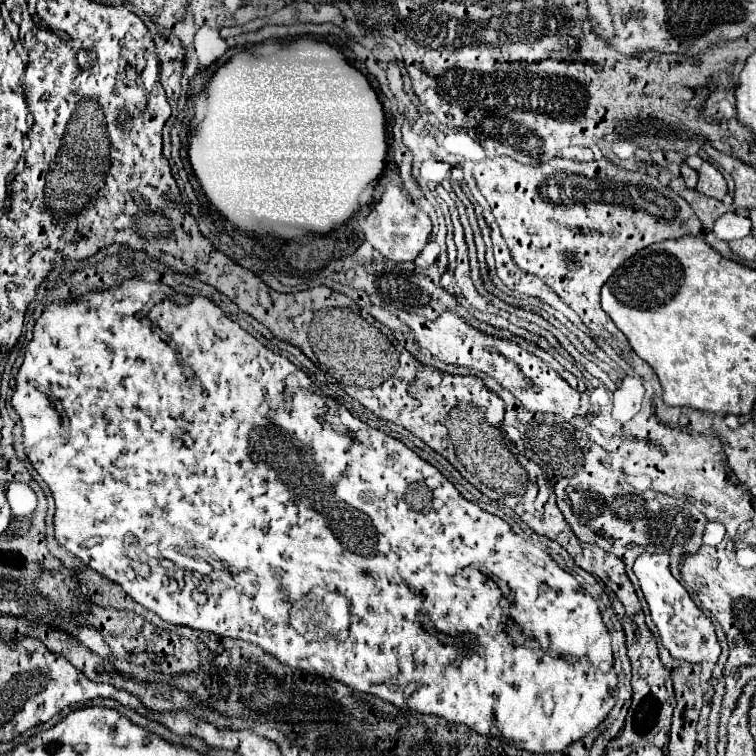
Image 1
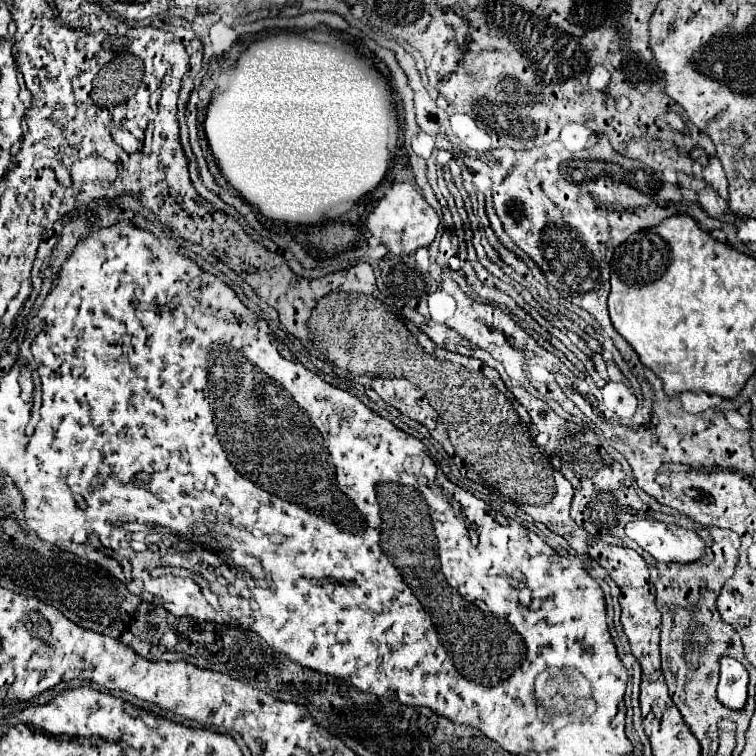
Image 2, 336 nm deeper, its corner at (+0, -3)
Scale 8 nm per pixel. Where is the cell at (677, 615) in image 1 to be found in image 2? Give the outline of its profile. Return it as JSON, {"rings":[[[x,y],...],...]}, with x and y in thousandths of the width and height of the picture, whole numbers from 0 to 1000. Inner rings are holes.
{"rings":[[[971,870],[952,873],[950,929],[966,939],[981,939],[989,926],[989,889]]]}

